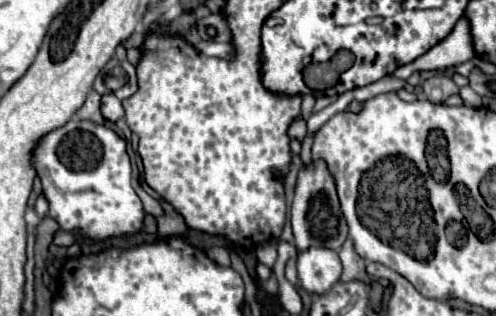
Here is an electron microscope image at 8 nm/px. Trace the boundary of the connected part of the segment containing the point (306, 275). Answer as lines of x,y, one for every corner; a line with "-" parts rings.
310,247
298,253
298,279
300,285
312,293
326,293
334,283
338,283
342,265
336,251
326,247

